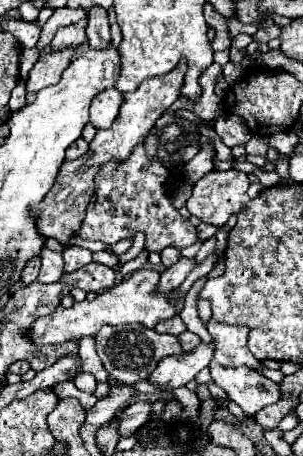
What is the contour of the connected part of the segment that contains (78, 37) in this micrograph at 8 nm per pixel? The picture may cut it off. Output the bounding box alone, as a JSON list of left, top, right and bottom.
[51,19,87,53]

